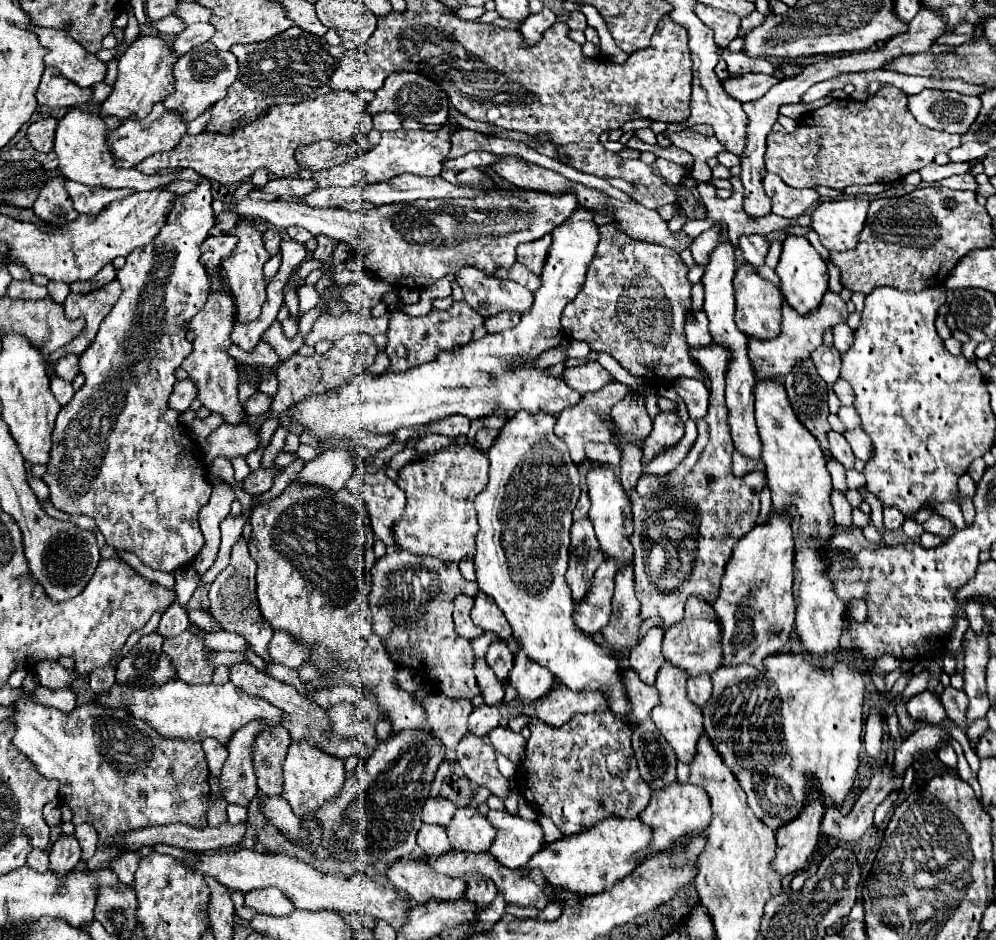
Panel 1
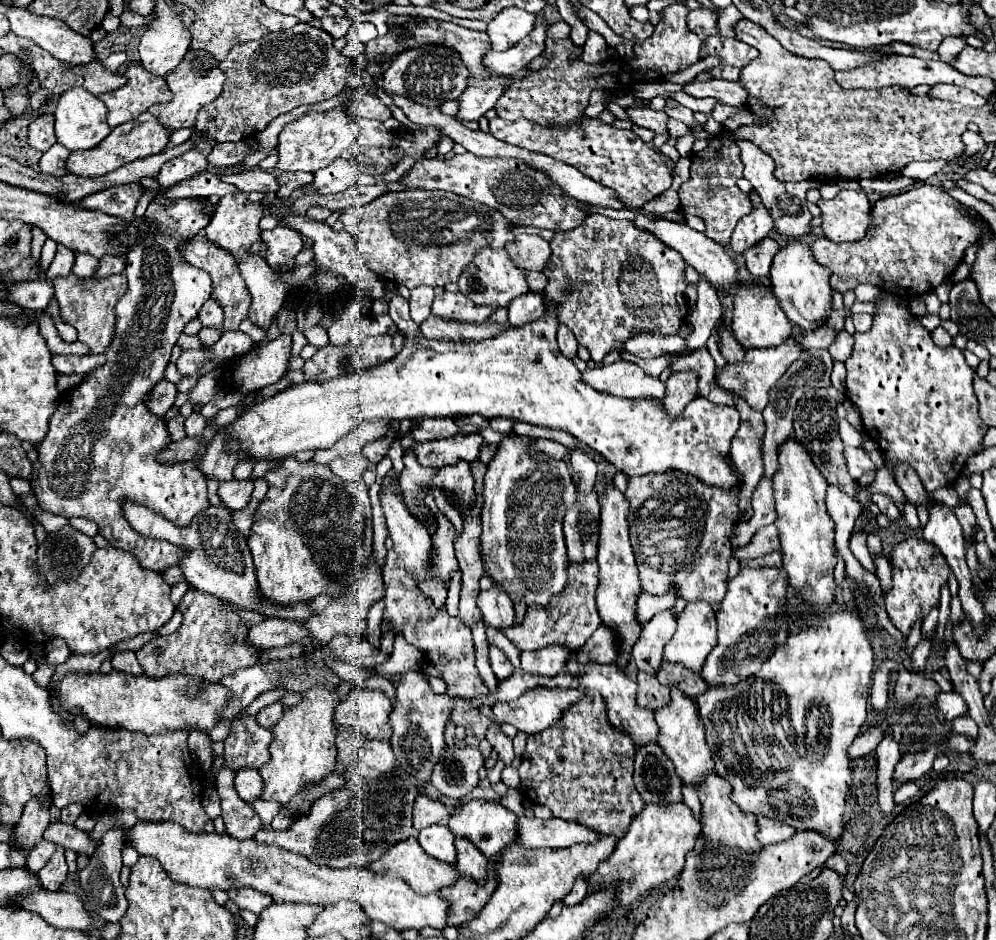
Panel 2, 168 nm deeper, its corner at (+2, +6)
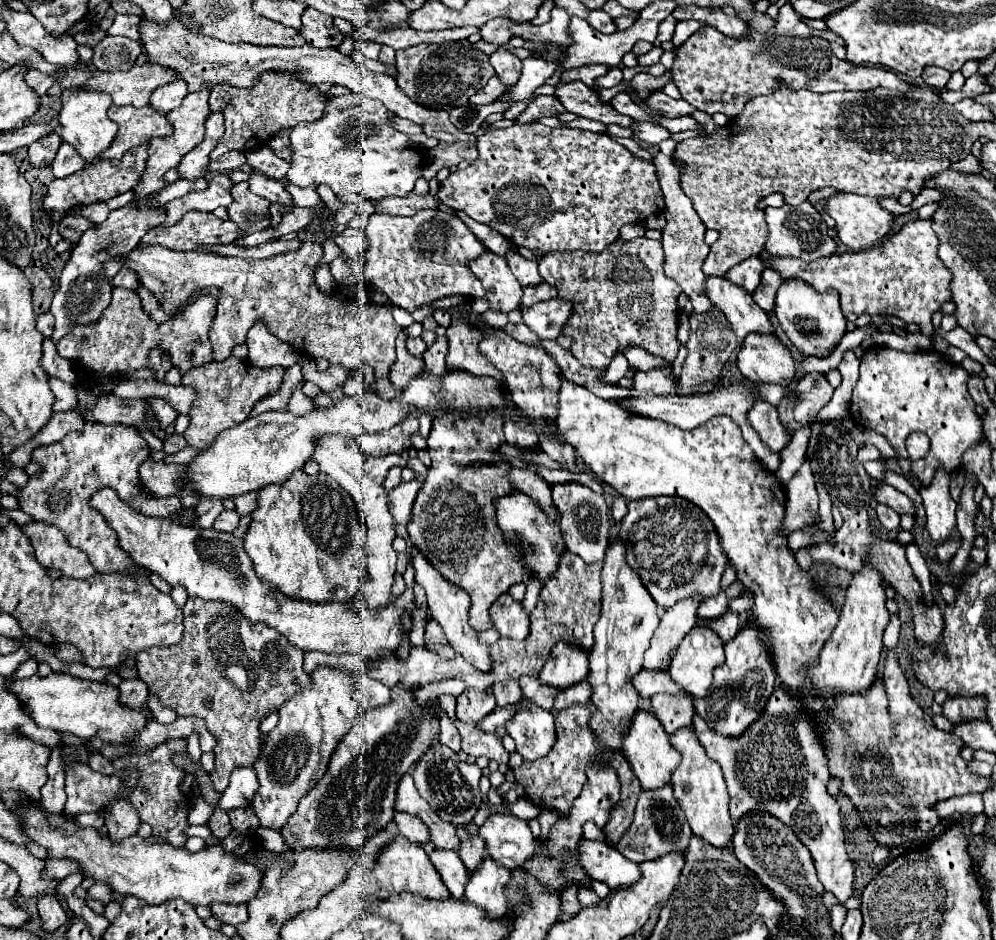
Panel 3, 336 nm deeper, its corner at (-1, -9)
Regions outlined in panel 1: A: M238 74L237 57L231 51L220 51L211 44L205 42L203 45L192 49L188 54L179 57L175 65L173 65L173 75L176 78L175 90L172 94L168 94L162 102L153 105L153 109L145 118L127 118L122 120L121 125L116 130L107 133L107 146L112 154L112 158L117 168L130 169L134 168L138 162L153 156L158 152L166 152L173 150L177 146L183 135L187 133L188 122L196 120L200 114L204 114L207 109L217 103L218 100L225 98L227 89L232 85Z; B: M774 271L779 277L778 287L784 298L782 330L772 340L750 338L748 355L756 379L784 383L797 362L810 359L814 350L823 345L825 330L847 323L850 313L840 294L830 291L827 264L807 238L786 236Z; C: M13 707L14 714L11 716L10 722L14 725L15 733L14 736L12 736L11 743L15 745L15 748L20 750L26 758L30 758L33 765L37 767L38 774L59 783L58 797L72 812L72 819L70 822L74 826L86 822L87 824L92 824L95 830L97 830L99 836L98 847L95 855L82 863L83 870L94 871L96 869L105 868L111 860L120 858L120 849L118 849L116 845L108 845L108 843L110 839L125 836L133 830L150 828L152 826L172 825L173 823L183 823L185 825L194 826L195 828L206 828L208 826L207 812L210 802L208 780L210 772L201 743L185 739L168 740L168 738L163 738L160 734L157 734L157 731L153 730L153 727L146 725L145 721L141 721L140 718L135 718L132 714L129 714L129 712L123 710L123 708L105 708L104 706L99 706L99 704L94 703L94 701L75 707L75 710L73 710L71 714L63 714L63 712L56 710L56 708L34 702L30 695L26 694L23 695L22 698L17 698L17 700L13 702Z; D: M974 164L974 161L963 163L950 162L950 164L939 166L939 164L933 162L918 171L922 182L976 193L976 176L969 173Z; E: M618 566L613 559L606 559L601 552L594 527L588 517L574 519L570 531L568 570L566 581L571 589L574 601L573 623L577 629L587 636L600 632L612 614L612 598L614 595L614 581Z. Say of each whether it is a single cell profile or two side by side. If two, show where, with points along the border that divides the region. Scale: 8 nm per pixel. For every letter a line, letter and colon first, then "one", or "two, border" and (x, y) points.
A: two, border (162, 102), (167, 109), (175, 111), (187, 122)
B: two, border (829, 291), (822, 296), (817, 308), (808, 314), (801, 314), (786, 302), (784, 303)
C: one
D: two, border (968, 172), (953, 174), (938, 179), (934, 183)
E: two, border (606, 559), (592, 574), (587, 592), (574, 603)

